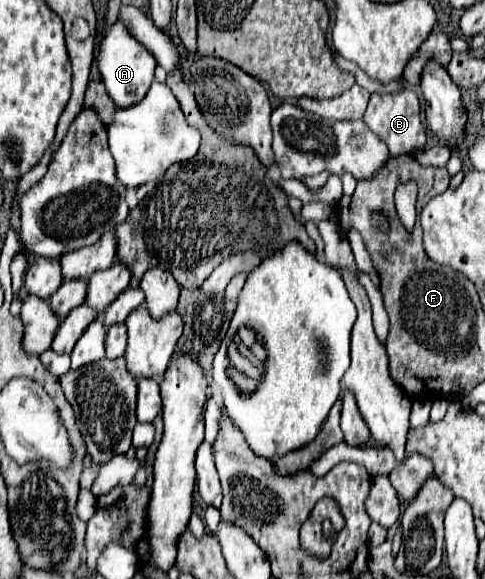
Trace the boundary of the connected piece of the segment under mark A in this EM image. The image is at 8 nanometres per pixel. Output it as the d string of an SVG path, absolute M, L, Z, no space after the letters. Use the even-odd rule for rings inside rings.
M117 19L113 25L101 23L101 41L99 41L99 53L97 53L97 69L101 73L101 81L113 99L117 107L131 107L139 103L151 81L153 81L153 71L157 67L157 61L151 51L147 51L145 45L141 45L129 31L129 27Z

